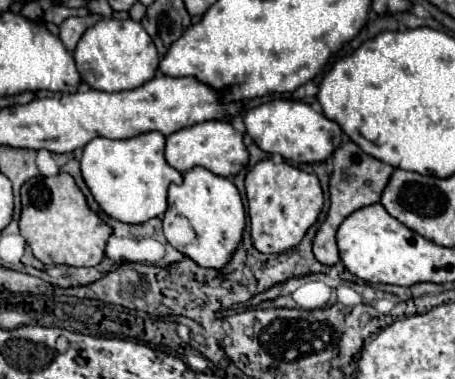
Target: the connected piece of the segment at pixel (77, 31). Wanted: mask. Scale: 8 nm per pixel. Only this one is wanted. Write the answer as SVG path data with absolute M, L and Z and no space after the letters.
M71 16L71 18L67 18L67 20L61 24L61 32L59 32L59 38L63 40L65 48L67 48L69 52L73 52L75 46L77 46L77 42L79 42L79 38L83 36L83 32L85 32L93 22L97 22L99 18L101 18L101 16L85 16L85 18L81 18L81 16Z

